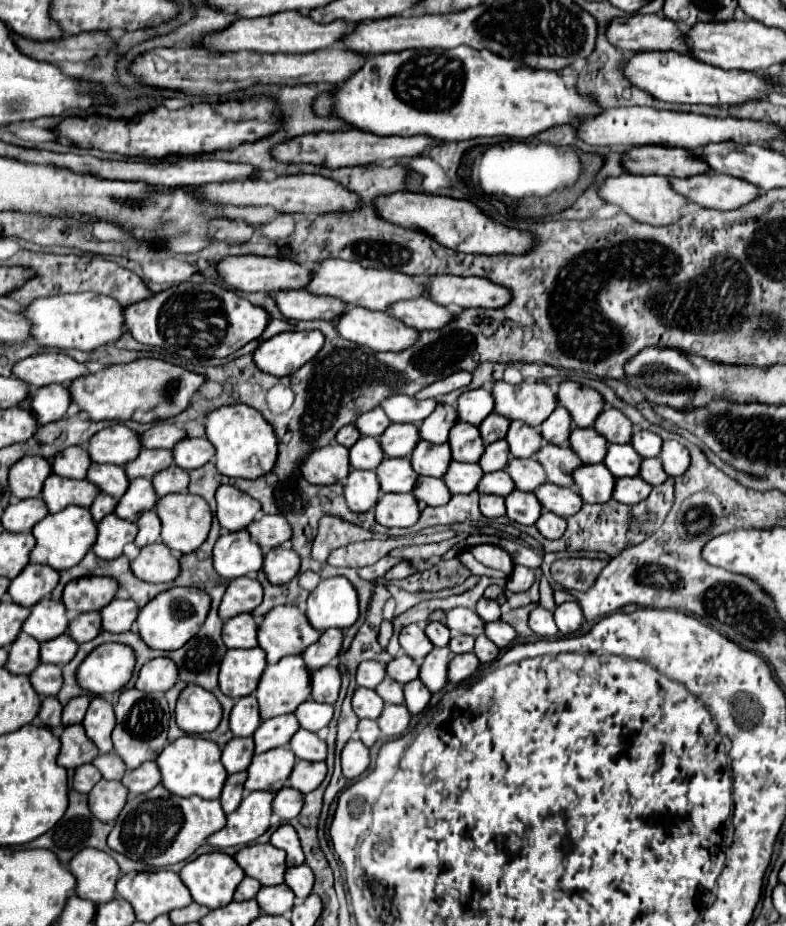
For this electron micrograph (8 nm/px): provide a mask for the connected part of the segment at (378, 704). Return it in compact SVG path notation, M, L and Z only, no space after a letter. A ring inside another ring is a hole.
M357 688L353 694L353 710L359 718L371 718L377 720L383 712L383 698L369 688Z

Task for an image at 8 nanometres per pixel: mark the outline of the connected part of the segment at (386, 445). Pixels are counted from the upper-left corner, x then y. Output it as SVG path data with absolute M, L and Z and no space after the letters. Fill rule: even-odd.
M391 424L385 430L385 434L379 436L385 456L389 456L389 458L409 456L415 450L419 440L421 440L421 436L419 436L419 428L415 424Z

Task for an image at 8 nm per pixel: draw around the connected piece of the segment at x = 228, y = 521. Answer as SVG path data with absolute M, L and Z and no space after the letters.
M221 486L217 490L217 520L221 528L235 532L247 528L257 512L261 512L261 504L241 492L235 486Z

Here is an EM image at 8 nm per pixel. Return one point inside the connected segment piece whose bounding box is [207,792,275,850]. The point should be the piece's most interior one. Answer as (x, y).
(251, 819)

